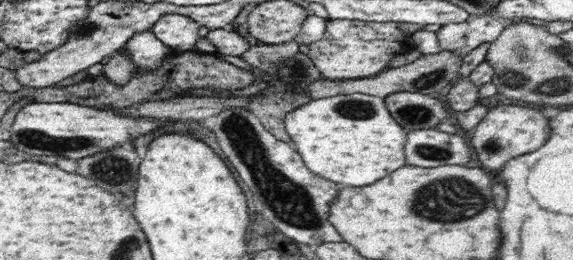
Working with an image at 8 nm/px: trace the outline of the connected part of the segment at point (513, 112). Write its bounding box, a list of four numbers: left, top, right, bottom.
[471,105,553,170]

